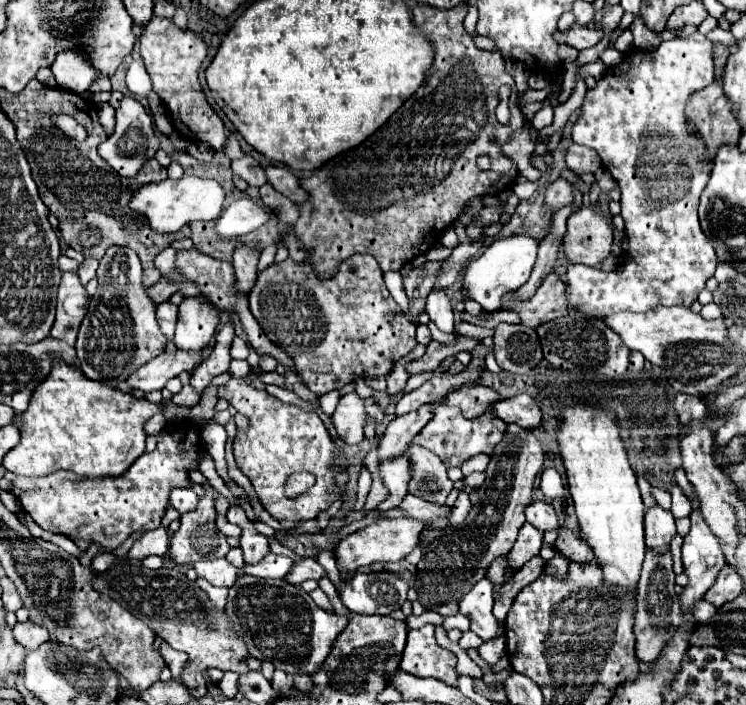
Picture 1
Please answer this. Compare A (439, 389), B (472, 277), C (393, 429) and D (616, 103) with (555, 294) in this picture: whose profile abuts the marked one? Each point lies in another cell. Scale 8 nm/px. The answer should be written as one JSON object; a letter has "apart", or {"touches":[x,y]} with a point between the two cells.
{"A":"apart","B":{"touches":[503,295]},"C":"apart","D":{"touches":[565,293]}}

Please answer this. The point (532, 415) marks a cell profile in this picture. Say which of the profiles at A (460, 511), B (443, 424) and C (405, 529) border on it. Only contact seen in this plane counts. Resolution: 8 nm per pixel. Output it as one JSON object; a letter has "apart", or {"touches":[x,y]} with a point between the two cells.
{"A":"apart","B":{"touches":[498,417]},"C":"apart"}

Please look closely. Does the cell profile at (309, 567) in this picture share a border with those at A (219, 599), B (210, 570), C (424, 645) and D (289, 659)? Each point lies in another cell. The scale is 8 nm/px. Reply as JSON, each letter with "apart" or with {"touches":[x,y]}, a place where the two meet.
{"A":"apart","B":"apart","C":"apart","D":{"touches":[291,582]}}

